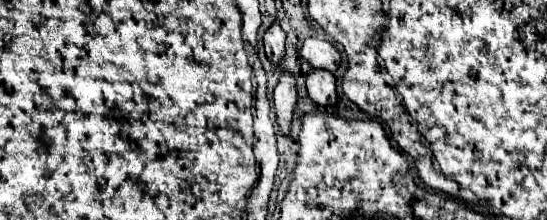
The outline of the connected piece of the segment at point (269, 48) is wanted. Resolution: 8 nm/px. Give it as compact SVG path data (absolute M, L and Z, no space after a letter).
M277 21L263 35L263 45L265 45L267 59L273 65L281 65L281 61L285 57L285 31L279 27Z

